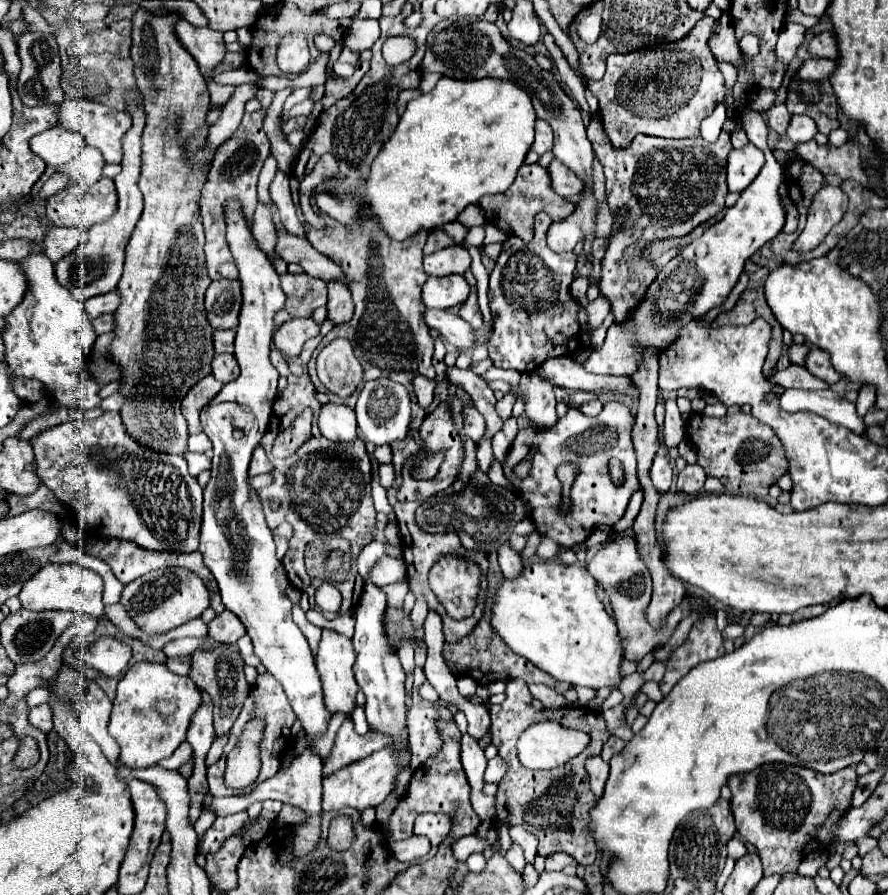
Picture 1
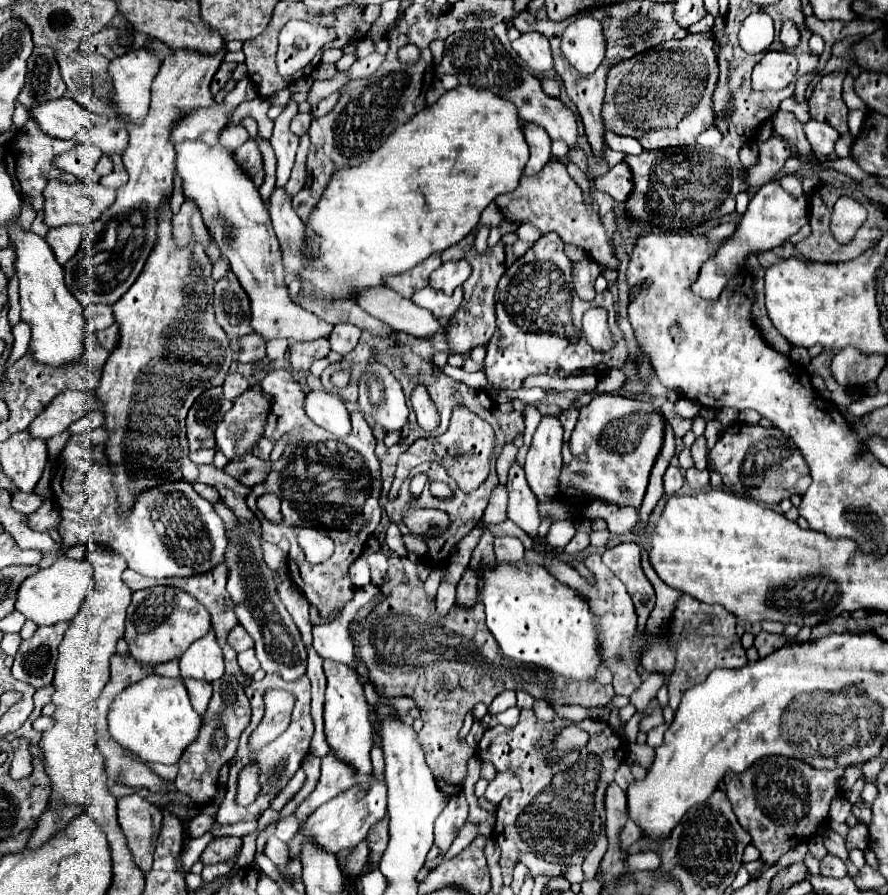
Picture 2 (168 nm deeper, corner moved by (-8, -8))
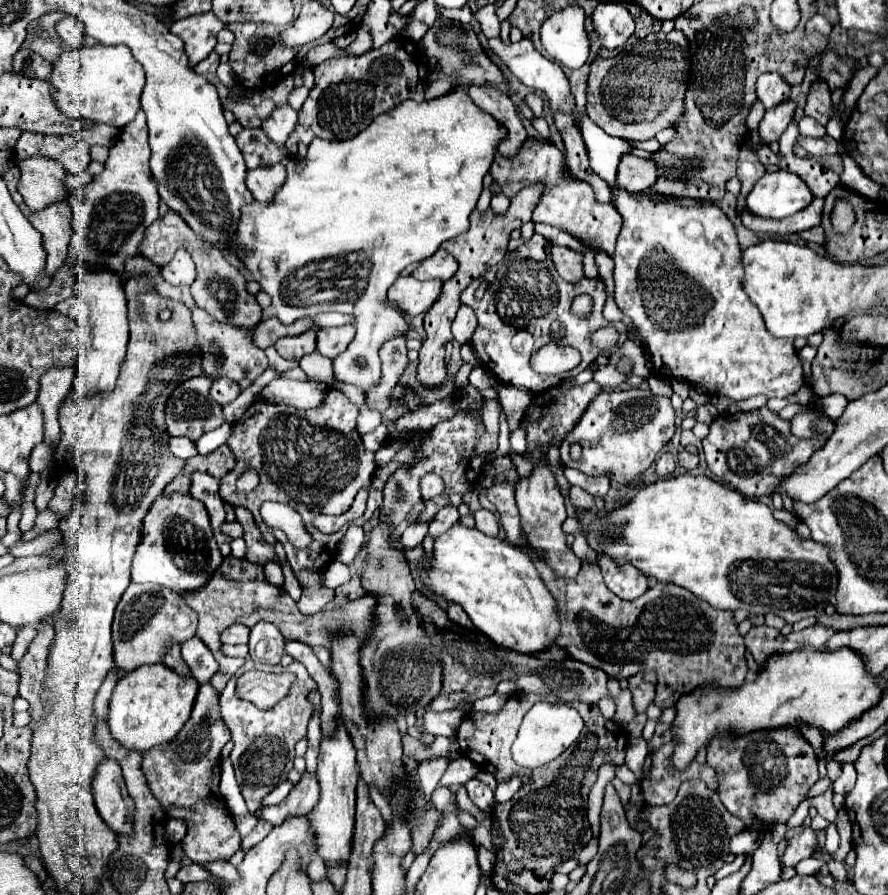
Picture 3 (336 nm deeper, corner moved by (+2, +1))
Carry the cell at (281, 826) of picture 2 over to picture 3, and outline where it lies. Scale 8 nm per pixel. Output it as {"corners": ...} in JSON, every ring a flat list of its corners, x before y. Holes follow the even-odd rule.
{"corners":[[259,818,257,820,257,826,255,826,255,830,247,836,247,838,243,838,243,842,241,842,241,848,243,850,249,850,251,846,255,846,255,844,259,844,269,832,273,830,273,826,269,826,269,822,265,822,263,818]]}

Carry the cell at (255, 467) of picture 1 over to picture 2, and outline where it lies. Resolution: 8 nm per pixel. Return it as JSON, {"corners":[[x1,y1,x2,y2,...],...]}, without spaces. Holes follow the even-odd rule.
{"corners":[[247,453,241,459,229,461,223,467,223,471,229,473,231,477,235,477,239,483,243,483,247,487,253,487,253,485,261,483,269,473,267,463,263,459,259,459,259,457,255,457,253,453]]}

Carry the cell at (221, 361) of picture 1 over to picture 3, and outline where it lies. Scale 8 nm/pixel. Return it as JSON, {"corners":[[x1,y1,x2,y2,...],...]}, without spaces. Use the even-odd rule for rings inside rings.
{"corners":[[219,378,219,380,213,382,213,386,211,386,211,398,213,398,215,402,219,402,221,406,233,402,233,400,239,396,239,392,241,392,239,384,233,382,233,380,229,380,229,378]]}

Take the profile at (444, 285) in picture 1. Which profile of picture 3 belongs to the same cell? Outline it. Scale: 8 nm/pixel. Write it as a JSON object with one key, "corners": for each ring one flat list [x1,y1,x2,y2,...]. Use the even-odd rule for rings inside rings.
{"corners":[[413,276,397,278,389,288,387,298,391,302,397,302,409,316,417,316,421,312,427,312,433,306,433,302,437,302,441,286,443,286,441,280,419,282]]}

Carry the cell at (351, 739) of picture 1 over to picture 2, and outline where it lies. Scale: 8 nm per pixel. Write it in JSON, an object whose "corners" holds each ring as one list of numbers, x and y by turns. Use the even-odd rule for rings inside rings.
{"corners":[[327,755,321,763,321,777,315,785,315,789,297,805,293,815,303,823,307,815,311,815,317,807,331,801,339,793,351,789,355,785,355,779,351,779,351,769,345,763,339,763,339,759,333,759,335,755]]}

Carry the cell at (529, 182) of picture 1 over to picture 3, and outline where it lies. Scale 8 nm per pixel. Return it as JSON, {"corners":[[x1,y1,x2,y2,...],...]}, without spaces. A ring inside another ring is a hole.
{"corners":[[529,138,515,158,503,158,501,154,497,154,491,166,491,176,501,186,501,192,507,198,513,198,525,186,541,182,543,198,533,210,533,222,557,226,577,236,577,240,585,242,585,246,593,250,603,250,609,256,613,254,615,240,621,230,621,214,613,204,597,202,589,182,581,182,569,174,565,166,565,154,559,148,555,148,551,142]]}

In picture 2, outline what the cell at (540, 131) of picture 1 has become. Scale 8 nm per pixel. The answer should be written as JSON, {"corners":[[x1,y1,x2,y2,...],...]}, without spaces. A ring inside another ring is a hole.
{"corners":[[523,123,523,133,525,133,527,145,529,145,529,153,531,153,523,173,537,175,551,159,551,139,549,139,547,131,543,131,543,127,539,127,535,123]]}

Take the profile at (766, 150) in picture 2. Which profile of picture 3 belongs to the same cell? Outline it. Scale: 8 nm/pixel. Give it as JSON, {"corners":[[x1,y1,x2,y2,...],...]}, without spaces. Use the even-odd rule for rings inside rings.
{"corners":[[791,100,767,110,759,124,761,142,765,142,765,144,779,142,779,136,785,132,785,128,793,120,793,114,795,114,795,104]]}

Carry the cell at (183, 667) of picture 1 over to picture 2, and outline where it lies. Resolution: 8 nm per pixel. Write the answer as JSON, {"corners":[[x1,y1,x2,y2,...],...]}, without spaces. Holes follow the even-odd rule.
{"corners":[[209,631,209,635,195,641,181,657,179,667,181,667,181,677,193,677,207,683,221,679,225,665,215,633]]}

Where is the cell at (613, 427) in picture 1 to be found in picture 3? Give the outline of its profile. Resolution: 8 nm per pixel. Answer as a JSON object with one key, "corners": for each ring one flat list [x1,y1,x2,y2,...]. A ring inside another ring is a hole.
{"corners":[[603,390,589,402,581,420,563,438,561,460,565,466,575,466,589,476,609,476,611,488,621,490,655,462,659,450,671,440,673,432,675,410,669,398,655,396,649,390],[571,442,579,442,585,448,585,456,577,462,569,456]]}

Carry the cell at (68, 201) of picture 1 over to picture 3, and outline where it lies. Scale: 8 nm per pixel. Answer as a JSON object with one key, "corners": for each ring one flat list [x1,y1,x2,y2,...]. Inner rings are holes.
{"corners":[[29,158,19,164,19,192,31,210,41,210,53,202,69,200,73,188,65,184,65,168,51,158]]}

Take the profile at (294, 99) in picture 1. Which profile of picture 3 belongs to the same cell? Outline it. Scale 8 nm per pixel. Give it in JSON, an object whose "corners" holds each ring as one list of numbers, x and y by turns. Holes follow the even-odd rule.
{"corners":[[289,104,287,106,279,106,271,118,267,118,261,126,261,130,267,134,267,138,275,144,275,146,285,146,291,130,295,130,297,126,297,110,293,110]]}

